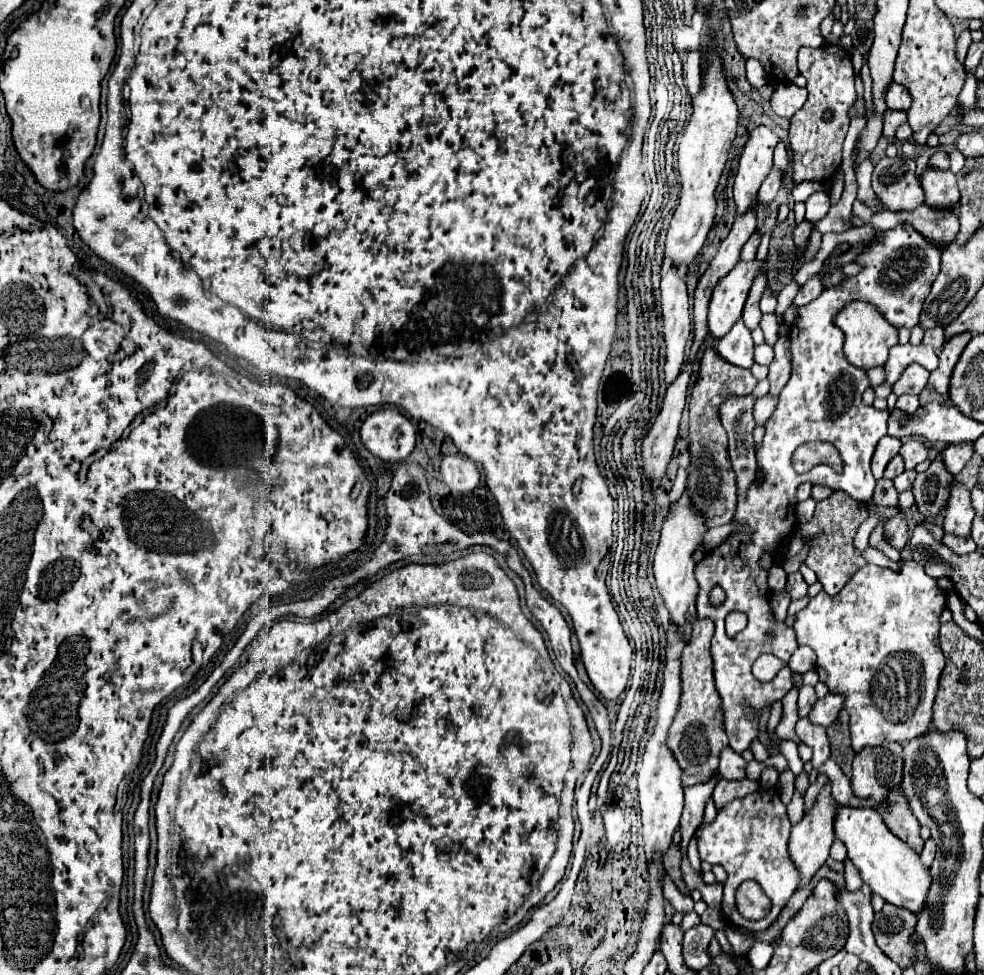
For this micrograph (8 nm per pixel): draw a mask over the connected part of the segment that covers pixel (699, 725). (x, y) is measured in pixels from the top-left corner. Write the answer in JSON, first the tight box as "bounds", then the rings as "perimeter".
{"bounds":[668,619,728,785],"perimeter":[[[696,619],[692,623],[690,641],[682,651],[682,701],[674,723],[668,733],[668,745],[682,769],[682,785],[694,785],[706,781],[710,773],[716,773],[722,749],[728,745],[722,715],[722,697],[714,685],[714,663],[710,655],[710,639],[714,623],[710,619]]]}

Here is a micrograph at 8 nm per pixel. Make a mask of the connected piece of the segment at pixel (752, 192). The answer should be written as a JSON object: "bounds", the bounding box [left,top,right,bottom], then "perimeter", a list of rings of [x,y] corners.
{"bounds":[734,125,780,213],"perimeter":[[[764,125],[756,127],[750,133],[748,143],[744,145],[738,173],[734,177],[734,201],[738,213],[746,211],[756,199],[760,183],[766,179],[766,173],[772,169],[772,153],[780,139]]]}

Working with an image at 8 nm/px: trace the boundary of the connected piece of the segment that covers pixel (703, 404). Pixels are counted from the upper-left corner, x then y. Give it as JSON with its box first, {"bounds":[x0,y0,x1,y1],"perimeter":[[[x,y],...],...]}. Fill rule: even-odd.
{"bounds":[688,347,756,527],"perimeter":[[[708,347],[700,359],[698,381],[688,399],[690,409],[690,467],[688,467],[688,495],[690,501],[706,515],[710,527],[726,525],[736,513],[736,479],[730,467],[726,431],[720,421],[720,405],[730,397],[744,397],[756,387],[756,379],[750,369],[736,367],[722,359],[714,347]]]}

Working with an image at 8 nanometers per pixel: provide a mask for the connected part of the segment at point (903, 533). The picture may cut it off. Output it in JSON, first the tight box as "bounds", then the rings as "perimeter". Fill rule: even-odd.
{"bounds":[884,513,908,549],"perimeter":[[[900,513],[884,523],[884,535],[888,535],[888,543],[896,549],[902,549],[908,543],[908,527],[906,527],[906,517]]]}

